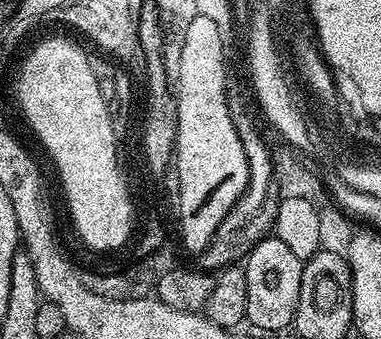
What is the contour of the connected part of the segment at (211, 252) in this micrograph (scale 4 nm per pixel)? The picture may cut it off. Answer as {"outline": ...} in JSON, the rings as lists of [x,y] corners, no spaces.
{"outline":[[[235,92],[229,94],[229,111],[231,112],[231,124],[235,124],[235,132],[239,132],[239,140],[243,144],[243,156],[247,156],[249,179],[247,188],[241,193],[239,200],[231,208],[231,212],[227,212],[227,216],[223,216],[223,224],[219,224],[208,250],[202,250],[196,255],[196,265],[206,272],[217,272],[222,269],[223,263],[226,261],[226,259],[224,260],[225,254],[232,252],[237,237],[260,216],[261,209],[264,208],[265,201],[269,198],[269,189],[272,191],[275,186],[271,146],[265,143],[264,136],[253,127],[253,118],[249,115],[249,106],[245,103],[243,95],[235,94]]]}

